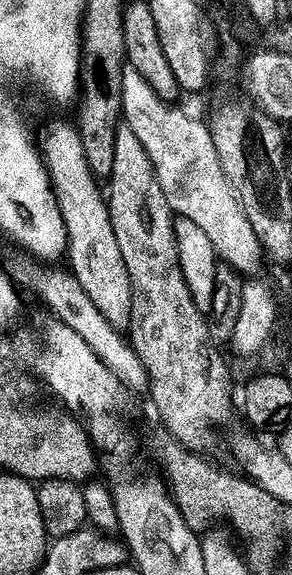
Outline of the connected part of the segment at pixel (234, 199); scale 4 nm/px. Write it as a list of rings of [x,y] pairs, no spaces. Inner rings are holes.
[[[125,70],[122,77],[122,101],[123,122],[142,141],[142,145],[148,154],[148,160],[152,162],[152,168],[156,174],[158,185],[166,197],[169,207],[179,218],[194,221],[206,237],[210,237],[210,245],[216,250],[217,256],[225,264],[239,273],[256,273],[260,267],[260,257],[262,258],[262,246],[258,237],[251,228],[250,221],[247,220],[243,205],[240,203],[240,196],[237,195],[232,183],[223,172],[222,165],[219,164],[218,153],[215,152],[214,141],[211,139],[209,124],[196,119],[191,119],[184,111],[172,107],[171,102],[160,98],[159,93],[144,80],[143,76],[136,70]]]

